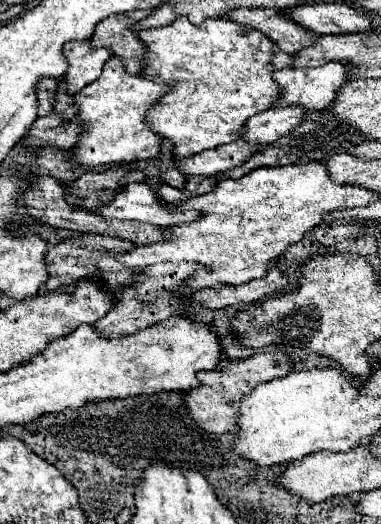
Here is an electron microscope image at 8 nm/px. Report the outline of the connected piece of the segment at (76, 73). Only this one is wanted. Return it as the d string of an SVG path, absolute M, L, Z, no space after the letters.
M74 40L64 46L64 54L70 62L70 68L66 72L68 92L74 94L100 76L104 64L112 56L112 50L108 46L94 48L90 40L82 40L82 42Z

